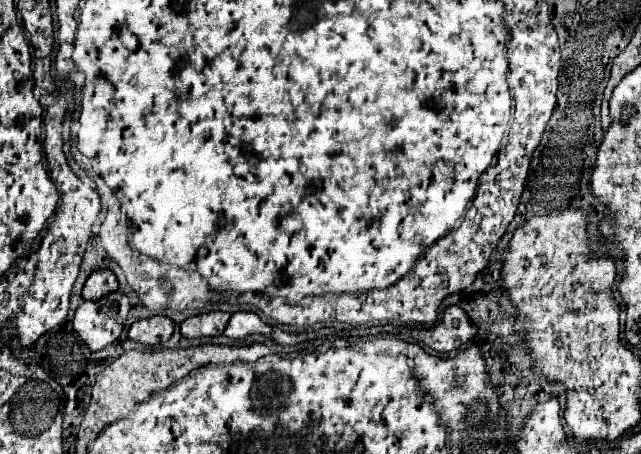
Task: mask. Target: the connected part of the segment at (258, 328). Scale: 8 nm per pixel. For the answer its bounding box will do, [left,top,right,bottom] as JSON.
[225,312,273,340]

